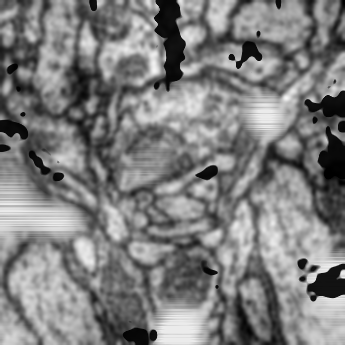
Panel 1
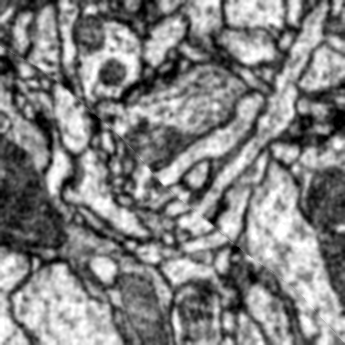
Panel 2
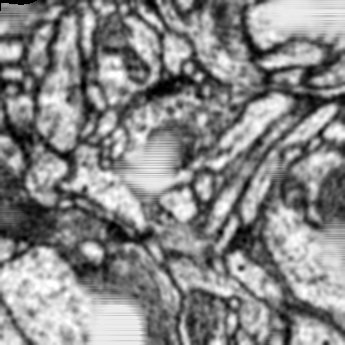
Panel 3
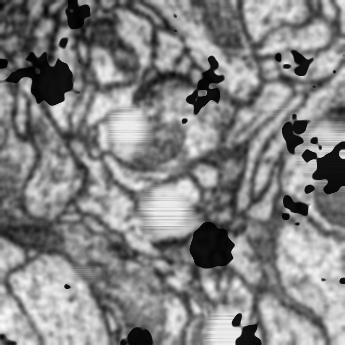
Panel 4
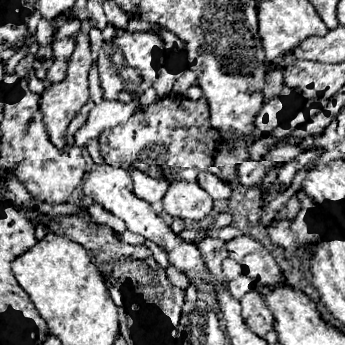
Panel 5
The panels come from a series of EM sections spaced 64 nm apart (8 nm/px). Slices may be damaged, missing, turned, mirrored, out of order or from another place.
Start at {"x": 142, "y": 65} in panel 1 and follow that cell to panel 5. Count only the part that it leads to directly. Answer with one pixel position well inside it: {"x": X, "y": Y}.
{"x": 128, "y": 65}

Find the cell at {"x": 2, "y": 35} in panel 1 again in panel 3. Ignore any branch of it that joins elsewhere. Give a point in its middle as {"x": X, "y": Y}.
{"x": 8, "y": 75}

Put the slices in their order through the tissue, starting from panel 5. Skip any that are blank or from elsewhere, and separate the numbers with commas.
5, 4, 3, 2, 1

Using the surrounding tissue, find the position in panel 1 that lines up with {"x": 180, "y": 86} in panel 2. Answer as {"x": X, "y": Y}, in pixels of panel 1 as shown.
{"x": 193, "y": 96}

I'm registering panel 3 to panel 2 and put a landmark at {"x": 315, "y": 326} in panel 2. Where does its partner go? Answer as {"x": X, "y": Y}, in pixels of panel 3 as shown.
{"x": 308, "y": 296}

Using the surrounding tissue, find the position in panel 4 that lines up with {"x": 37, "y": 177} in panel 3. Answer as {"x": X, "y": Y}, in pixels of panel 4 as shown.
{"x": 45, "y": 183}

